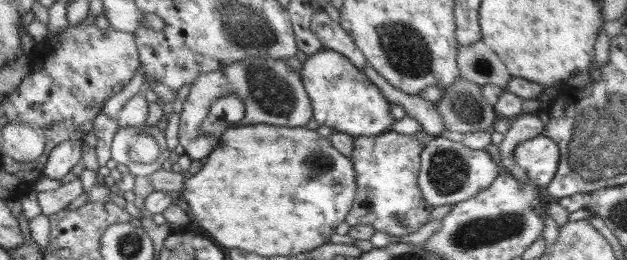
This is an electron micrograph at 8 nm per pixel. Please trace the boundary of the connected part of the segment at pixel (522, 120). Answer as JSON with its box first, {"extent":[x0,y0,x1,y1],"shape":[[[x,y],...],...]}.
{"extent":[498,113,544,182],"shape":[[[521,113],[513,118],[513,123],[509,130],[504,134],[505,138],[498,144],[501,164],[511,171],[511,174],[521,181],[530,182],[525,171],[515,163],[513,150],[525,140],[531,140],[535,136],[543,134],[544,125],[539,120],[538,114]]]}

